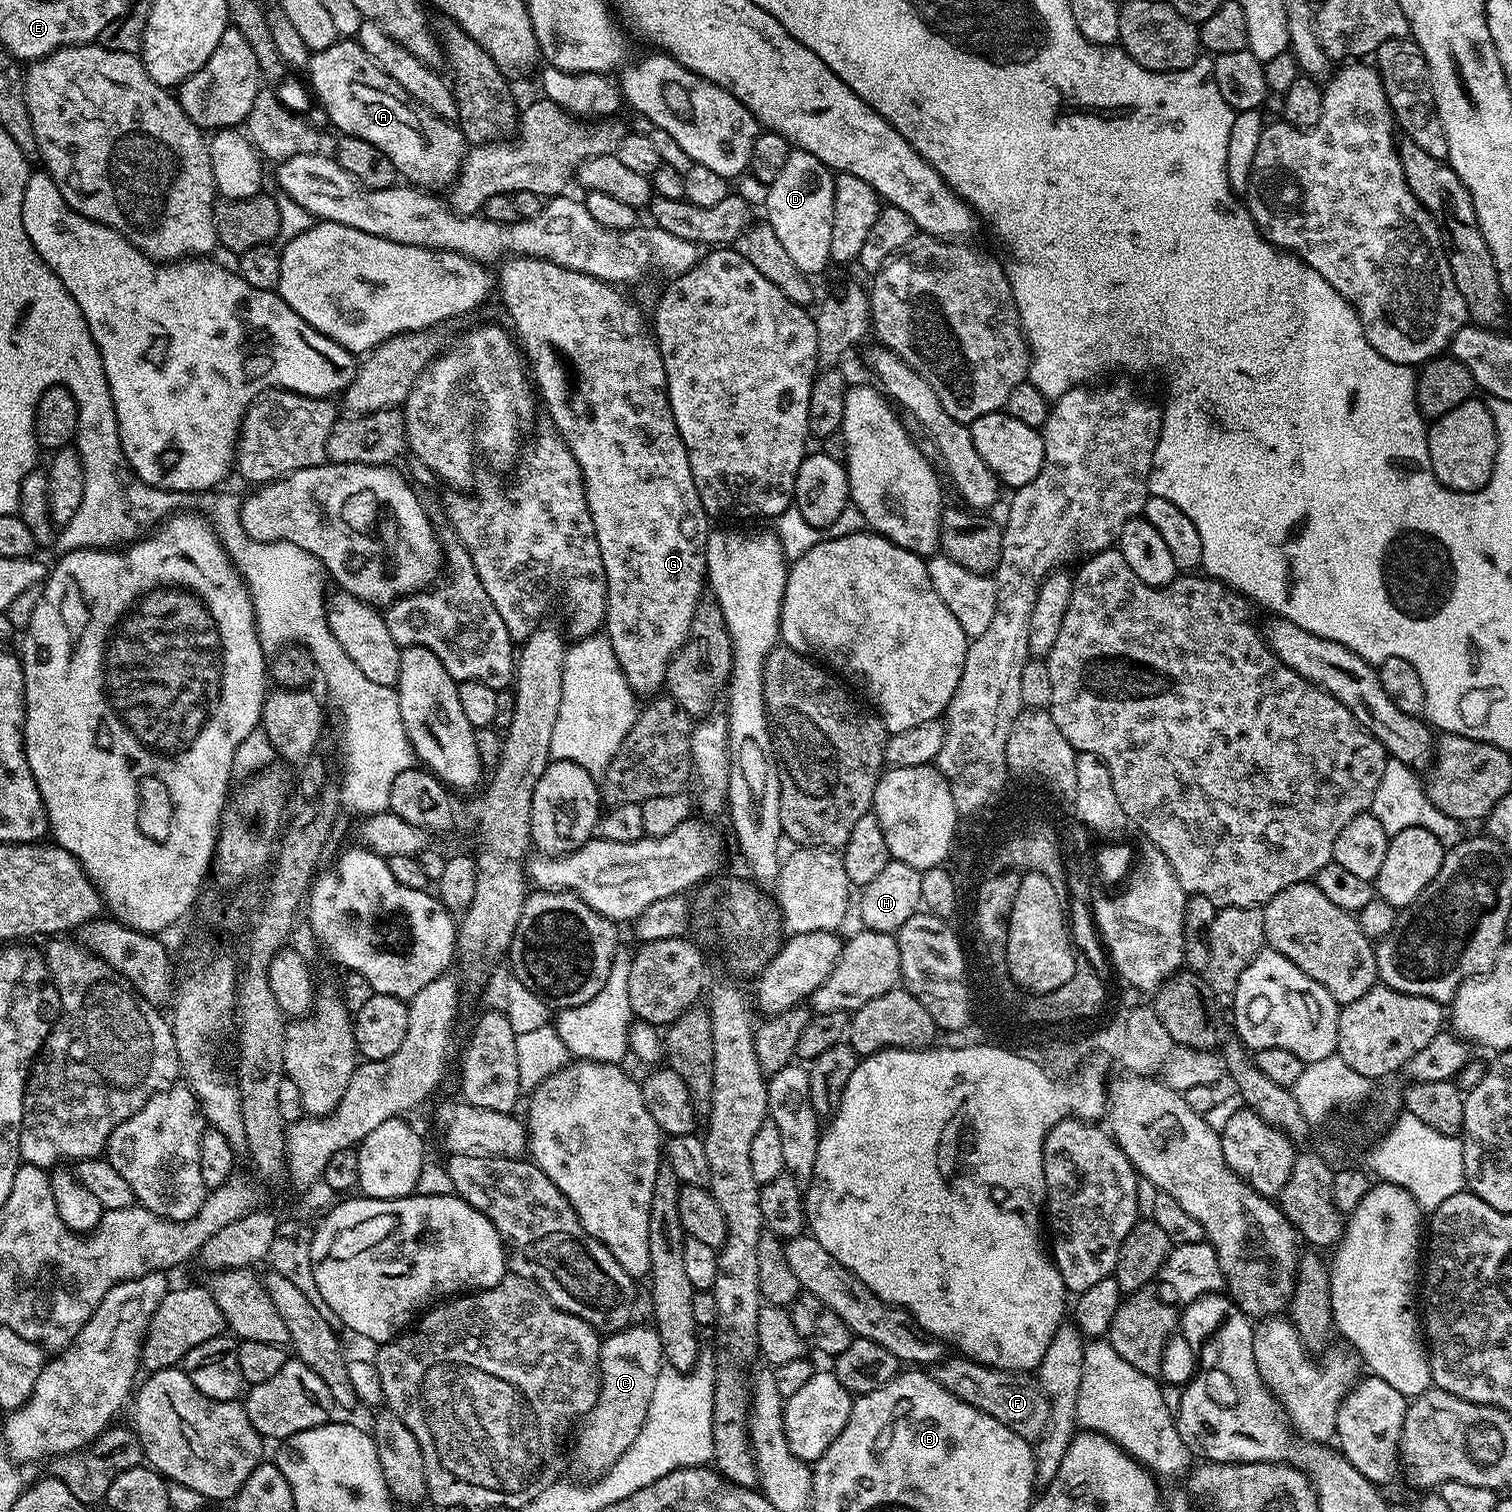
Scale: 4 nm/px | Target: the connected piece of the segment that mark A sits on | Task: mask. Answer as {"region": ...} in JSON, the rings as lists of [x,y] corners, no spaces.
{"region":[[[340,38],[308,58],[306,80],[337,133],[378,146],[405,181],[424,190],[447,189],[460,173],[466,141],[455,123],[438,118],[404,95],[402,86],[362,50],[355,39]]]}

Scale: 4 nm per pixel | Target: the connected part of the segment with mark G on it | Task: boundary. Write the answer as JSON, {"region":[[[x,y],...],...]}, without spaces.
{"region":[[[513,256],[505,259],[499,265],[499,268],[500,300],[504,303],[509,318],[512,319],[513,325],[511,324],[511,327],[514,332],[514,327],[516,327],[517,333],[515,332],[515,335],[518,337],[519,347],[526,357],[531,379],[538,389],[539,397],[541,394],[545,406],[548,407],[548,414],[553,422],[551,425],[555,428],[555,431],[560,433],[560,437],[564,439],[566,446],[574,454],[580,472],[584,476],[586,502],[594,522],[594,534],[598,538],[598,550],[606,574],[608,601],[606,602],[604,628],[610,646],[614,650],[614,658],[618,658],[618,666],[637,697],[651,697],[664,688],[664,679],[668,673],[668,667],[672,665],[672,658],[676,655],[676,651],[687,642],[696,603],[702,599],[702,595],[705,593],[708,570],[706,542],[710,531],[710,525],[708,525],[710,517],[704,511],[702,502],[698,498],[698,490],[694,486],[694,474],[690,470],[686,446],[678,434],[678,426],[674,422],[674,414],[670,410],[666,370],[660,357],[660,348],[650,335],[649,325],[648,328],[644,325],[643,314],[620,293],[623,291],[619,287],[581,272],[566,270],[554,262],[539,260],[533,256]]]}

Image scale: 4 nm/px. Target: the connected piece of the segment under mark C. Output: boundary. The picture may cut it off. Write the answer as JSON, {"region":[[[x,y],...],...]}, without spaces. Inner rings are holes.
{"region":[[[639,1322],[620,1332],[605,1335],[600,1342],[600,1393],[580,1428],[580,1445],[576,1448],[576,1464],[581,1477],[599,1478],[630,1450],[634,1438],[642,1430],[650,1410],[650,1398],[665,1363],[660,1336],[655,1327]]]}

